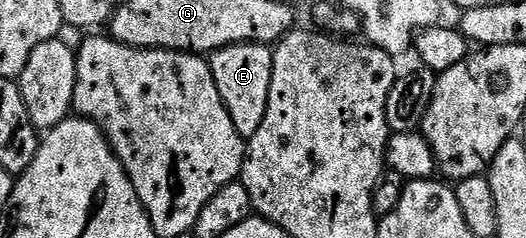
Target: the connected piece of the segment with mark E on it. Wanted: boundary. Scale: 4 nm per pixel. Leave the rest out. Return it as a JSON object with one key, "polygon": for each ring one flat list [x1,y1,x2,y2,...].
{"polygon":[[265,43,228,45,212,54,208,63,215,87,219,87,219,95,231,115,231,123,235,123,235,131,239,131,243,139,253,137,263,123,263,115,267,115,267,99,273,74,273,49]]}

